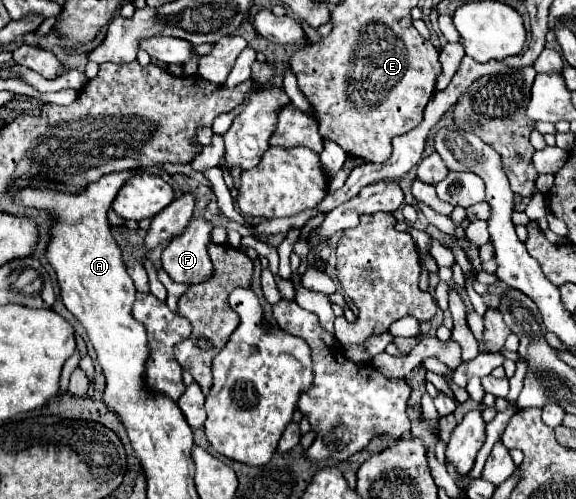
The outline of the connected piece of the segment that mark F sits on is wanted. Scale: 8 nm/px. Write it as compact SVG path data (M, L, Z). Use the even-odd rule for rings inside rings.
M192 218L186 230L174 238L162 252L162 268L174 282L198 284L212 274L208 256L212 222L206 218Z

